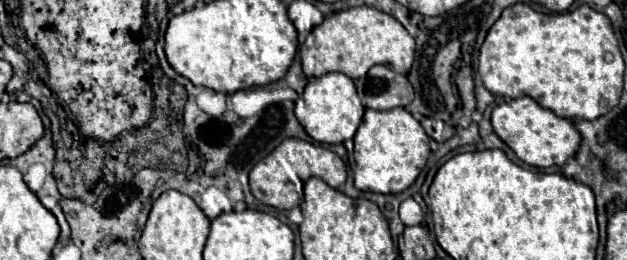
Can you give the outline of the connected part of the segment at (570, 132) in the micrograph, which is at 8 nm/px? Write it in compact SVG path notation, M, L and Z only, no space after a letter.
M522 96L516 100L508 100L492 110L492 126L494 132L514 150L514 154L536 168L550 168L554 164L562 166L568 158L572 158L580 150L582 136L572 120L556 116L552 110L542 108L534 98Z

